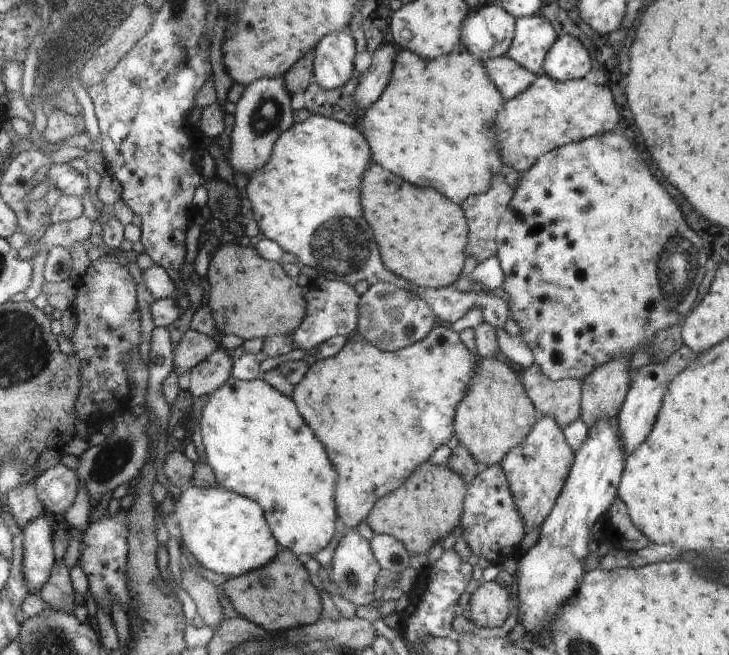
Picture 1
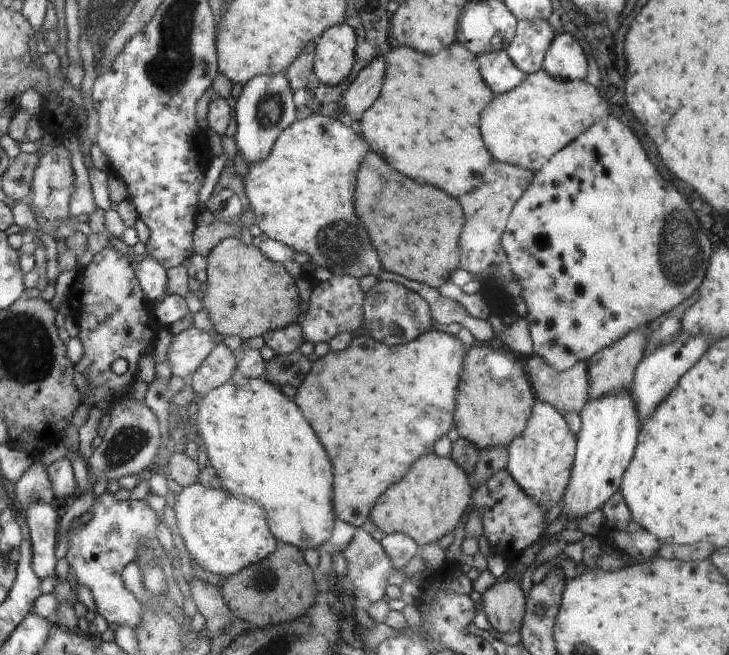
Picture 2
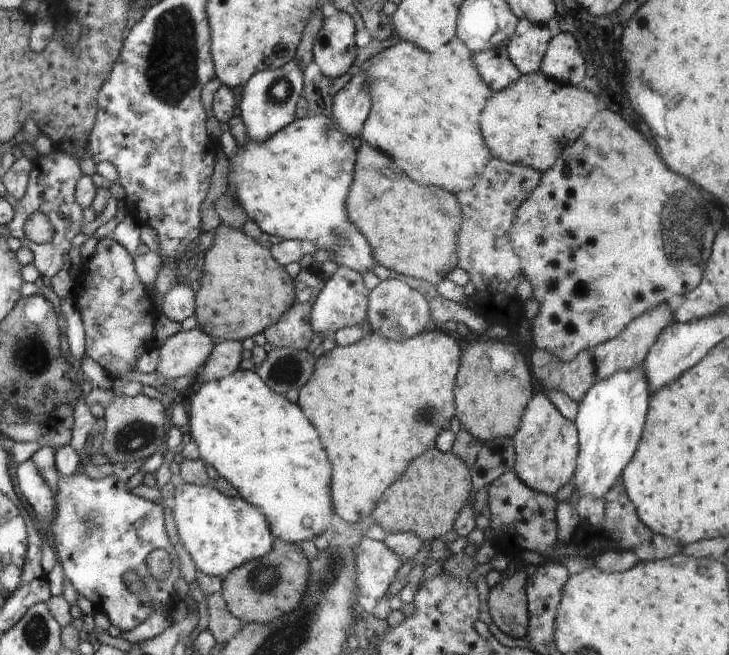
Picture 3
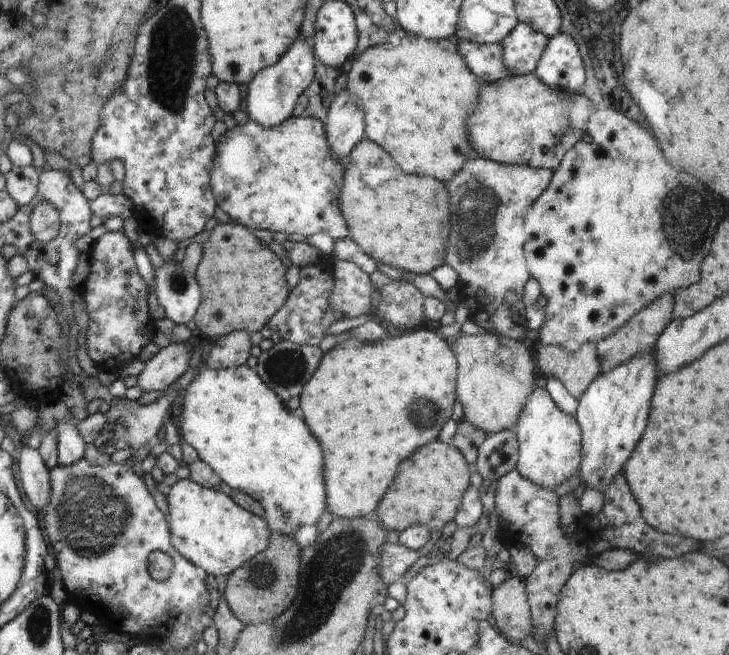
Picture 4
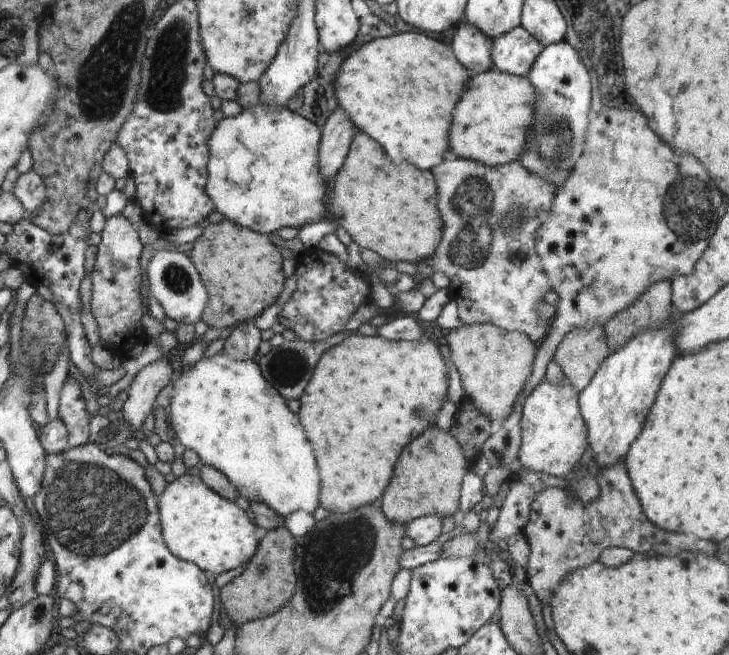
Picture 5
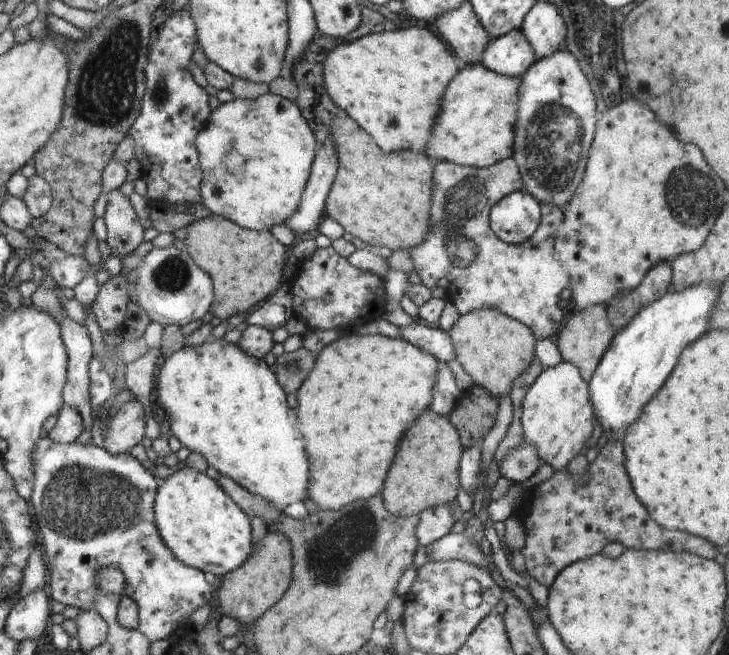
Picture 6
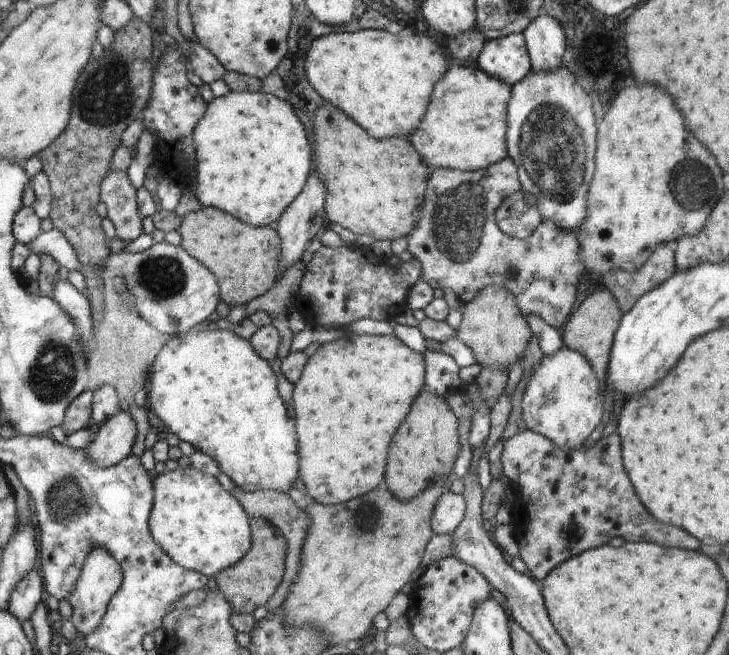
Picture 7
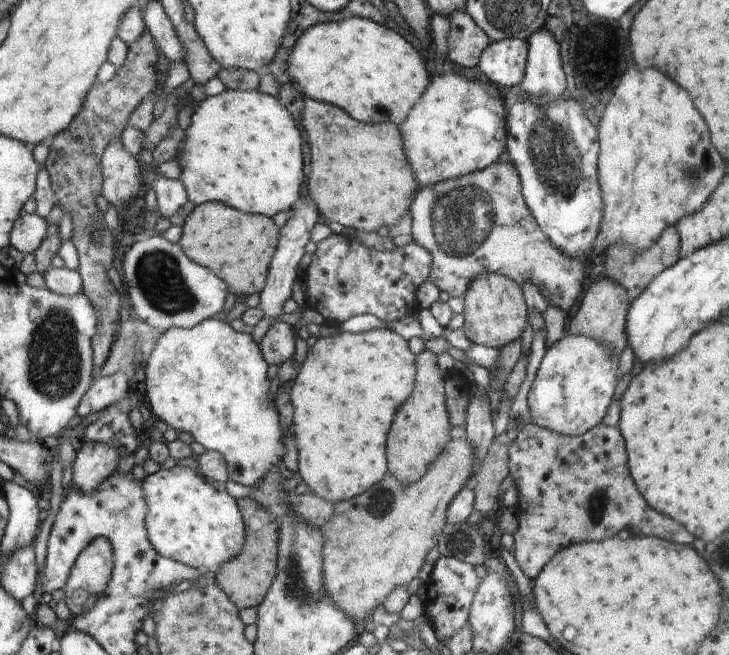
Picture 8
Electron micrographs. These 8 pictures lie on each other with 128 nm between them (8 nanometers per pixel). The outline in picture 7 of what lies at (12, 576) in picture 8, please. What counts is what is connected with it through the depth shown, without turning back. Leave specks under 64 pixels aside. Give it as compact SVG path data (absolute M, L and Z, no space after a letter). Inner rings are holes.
M32 571L14 591L9 611L14 613L20 621L30 620L38 604L45 602L48 592L44 579L40 576L40 572Z

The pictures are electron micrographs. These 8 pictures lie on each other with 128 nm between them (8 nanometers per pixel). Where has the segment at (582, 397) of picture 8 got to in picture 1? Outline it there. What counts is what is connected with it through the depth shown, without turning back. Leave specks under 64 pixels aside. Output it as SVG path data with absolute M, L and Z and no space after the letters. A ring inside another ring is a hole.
M539 415L539 421L531 435L523 444L512 448L500 465L506 474L506 480L511 482L512 498L518 514L528 522L528 532L547 520L546 516L555 508L560 490L563 490L570 478L570 466L573 466L572 460L575 460L570 447L563 426L552 416Z

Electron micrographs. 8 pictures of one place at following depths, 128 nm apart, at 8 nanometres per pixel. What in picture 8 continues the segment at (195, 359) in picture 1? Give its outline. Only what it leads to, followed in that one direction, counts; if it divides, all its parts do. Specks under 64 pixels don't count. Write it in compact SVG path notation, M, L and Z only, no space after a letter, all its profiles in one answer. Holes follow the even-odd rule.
M88 442L77 453L74 464L74 485L85 493L95 493L111 472L117 470L119 450L110 443Z

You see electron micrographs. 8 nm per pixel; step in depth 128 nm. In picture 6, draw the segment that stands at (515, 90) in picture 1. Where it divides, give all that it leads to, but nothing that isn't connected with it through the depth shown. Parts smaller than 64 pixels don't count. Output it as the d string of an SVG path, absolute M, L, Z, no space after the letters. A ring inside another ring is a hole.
M470 1L452 12L443 14L432 26L452 45L460 60L468 64L480 63L491 38L474 12Z

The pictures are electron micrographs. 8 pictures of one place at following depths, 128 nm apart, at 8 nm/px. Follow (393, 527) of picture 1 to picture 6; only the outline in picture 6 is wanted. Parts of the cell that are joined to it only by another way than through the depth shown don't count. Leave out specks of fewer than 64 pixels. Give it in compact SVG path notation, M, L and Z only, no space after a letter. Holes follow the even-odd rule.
M430 408L412 424L412 432L404 435L404 444L399 444L400 456L396 457L396 464L392 465L392 472L387 472L388 484L383 484L383 500L386 507L397 517L419 515L422 510L438 505L451 505L458 496L458 462L462 456L462 438L458 438L458 430L445 417L435 413Z

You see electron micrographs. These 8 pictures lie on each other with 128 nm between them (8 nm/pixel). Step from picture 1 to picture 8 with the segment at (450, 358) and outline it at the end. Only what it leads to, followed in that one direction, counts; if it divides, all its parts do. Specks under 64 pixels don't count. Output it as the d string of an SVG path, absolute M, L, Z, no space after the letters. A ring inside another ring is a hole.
M374 329L365 333L342 331L337 335L318 338L306 354L294 385L290 388L298 465L295 475L305 482L312 493L336 503L354 499L379 483L386 468L386 434L397 410L410 398L416 382L415 354L395 331Z

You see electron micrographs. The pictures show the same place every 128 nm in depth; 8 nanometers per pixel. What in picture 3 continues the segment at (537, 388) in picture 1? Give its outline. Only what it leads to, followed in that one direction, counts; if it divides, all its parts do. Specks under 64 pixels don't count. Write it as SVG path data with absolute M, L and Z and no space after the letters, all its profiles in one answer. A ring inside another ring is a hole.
M536 349L531 357L531 365L536 380L552 391L562 391L568 395L576 404L580 404L584 395L594 386L596 378L595 363L592 351L580 351L569 363L564 364L559 358L544 349Z

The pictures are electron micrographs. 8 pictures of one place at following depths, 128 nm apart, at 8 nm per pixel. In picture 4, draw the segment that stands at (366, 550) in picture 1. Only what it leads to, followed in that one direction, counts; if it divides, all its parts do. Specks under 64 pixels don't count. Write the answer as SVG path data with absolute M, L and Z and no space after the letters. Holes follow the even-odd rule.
M384 543L380 552L382 552L382 560L380 560L379 572L382 573L383 583L388 587L400 581L410 566L420 558L418 551L410 550L398 543Z

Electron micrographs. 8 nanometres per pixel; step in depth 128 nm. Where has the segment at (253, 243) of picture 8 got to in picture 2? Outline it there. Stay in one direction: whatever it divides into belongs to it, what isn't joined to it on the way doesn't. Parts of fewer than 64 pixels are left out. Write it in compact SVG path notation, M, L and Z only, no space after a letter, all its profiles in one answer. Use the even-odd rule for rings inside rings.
M238 235L219 242L207 256L207 282L200 296L202 305L208 311L213 324L215 337L220 340L225 336L240 336L244 340L262 337L270 331L297 322L300 312L298 290L293 276L284 270L285 266L272 262L260 248L240 241Z

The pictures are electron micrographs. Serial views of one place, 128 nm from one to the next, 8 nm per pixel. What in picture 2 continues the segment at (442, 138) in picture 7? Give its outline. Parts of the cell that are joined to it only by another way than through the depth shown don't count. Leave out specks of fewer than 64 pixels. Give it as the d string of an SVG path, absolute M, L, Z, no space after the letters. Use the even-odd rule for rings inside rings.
M544 70L529 74L514 90L497 93L482 112L483 141L495 161L540 171L567 144L608 117L606 98L586 81L560 80Z

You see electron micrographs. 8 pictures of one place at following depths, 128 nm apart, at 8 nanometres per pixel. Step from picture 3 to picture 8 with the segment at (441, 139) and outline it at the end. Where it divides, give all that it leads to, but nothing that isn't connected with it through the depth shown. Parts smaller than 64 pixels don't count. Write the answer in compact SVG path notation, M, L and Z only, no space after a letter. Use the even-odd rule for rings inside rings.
M352 17L339 22L312 26L302 34L289 56L287 75L299 86L306 98L316 99L343 108L357 121L364 123L394 123L400 126L412 107L427 91L428 72L424 76L424 60L418 50L392 29L364 17Z

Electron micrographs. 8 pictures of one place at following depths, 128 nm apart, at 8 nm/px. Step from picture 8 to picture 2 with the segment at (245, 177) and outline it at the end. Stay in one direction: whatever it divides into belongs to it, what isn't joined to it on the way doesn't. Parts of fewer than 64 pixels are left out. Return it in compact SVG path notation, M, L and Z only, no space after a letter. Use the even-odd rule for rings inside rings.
M314 113L306 119L296 119L278 135L272 147L271 154L268 155L264 161L249 166L245 190L246 196L249 198L249 205L254 211L255 219L252 220L252 222L255 223L268 238L287 244L290 248L293 248L295 252L307 252L310 254L311 260L316 267L322 266L322 268L327 268L334 275L353 275L357 279L368 274L377 277L383 268L382 261L379 259L379 253L376 252L377 249L372 246L373 241L371 240L370 233L367 231L367 227L362 223L359 219L359 215L355 212L355 188L357 187L356 170L359 170L359 167L362 166L362 162L368 152L370 152L368 144L366 144L352 128L344 126L344 124L340 122L340 117L333 119L332 117Z

